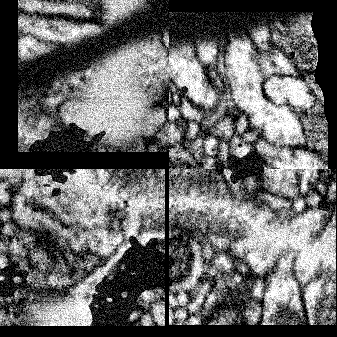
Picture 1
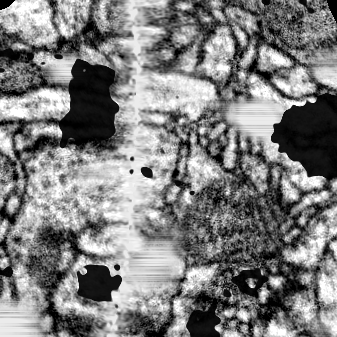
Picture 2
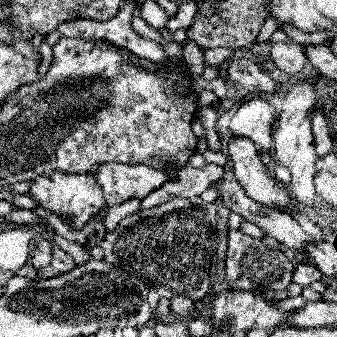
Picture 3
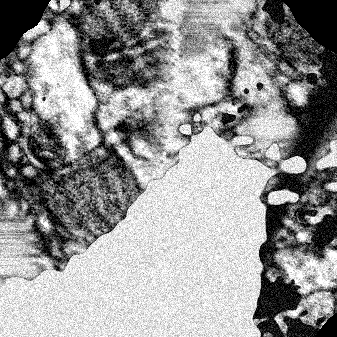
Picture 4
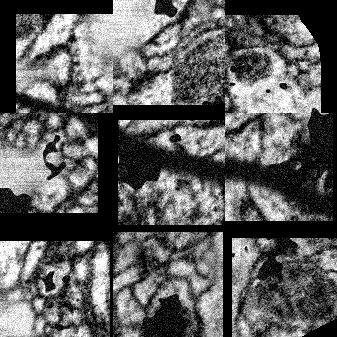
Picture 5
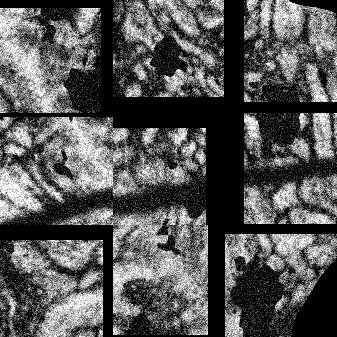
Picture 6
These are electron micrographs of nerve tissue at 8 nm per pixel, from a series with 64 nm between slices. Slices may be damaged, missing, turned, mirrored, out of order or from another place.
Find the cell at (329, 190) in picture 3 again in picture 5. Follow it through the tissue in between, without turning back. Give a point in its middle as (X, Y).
(88, 47)

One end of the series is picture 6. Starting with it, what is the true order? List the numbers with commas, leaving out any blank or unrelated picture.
6, 5, 4, 2, 1, 3

